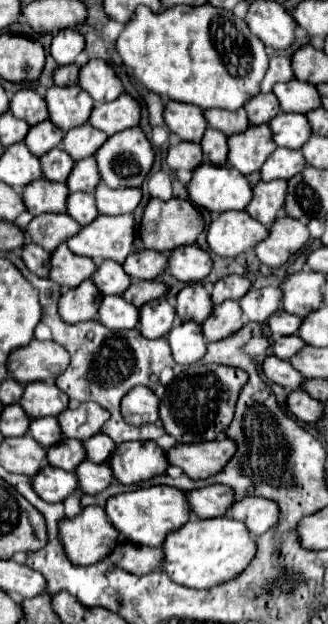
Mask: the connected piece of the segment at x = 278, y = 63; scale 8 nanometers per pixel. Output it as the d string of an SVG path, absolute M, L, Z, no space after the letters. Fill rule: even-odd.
M276 56L270 60L270 68L260 84L260 90L262 92L272 92L274 84L278 82L288 82L288 80L294 80L294 70L292 70L292 60L286 58L286 56Z

